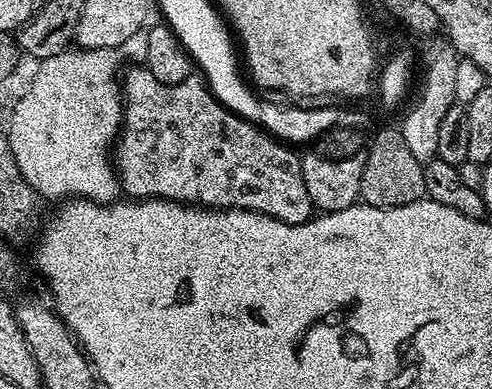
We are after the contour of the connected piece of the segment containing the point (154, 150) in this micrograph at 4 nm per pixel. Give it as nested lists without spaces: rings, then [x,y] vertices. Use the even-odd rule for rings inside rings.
[[[147,68],[131,70],[125,83],[123,79],[123,124],[116,147],[115,169],[119,174],[119,185],[129,192],[126,194],[130,198],[164,199],[192,203],[197,207],[216,207],[222,211],[230,207],[247,209],[264,213],[276,221],[286,221],[288,225],[299,225],[314,216],[313,204],[303,187],[301,157],[252,120],[226,109],[200,76],[190,75],[183,83],[164,85]]]

